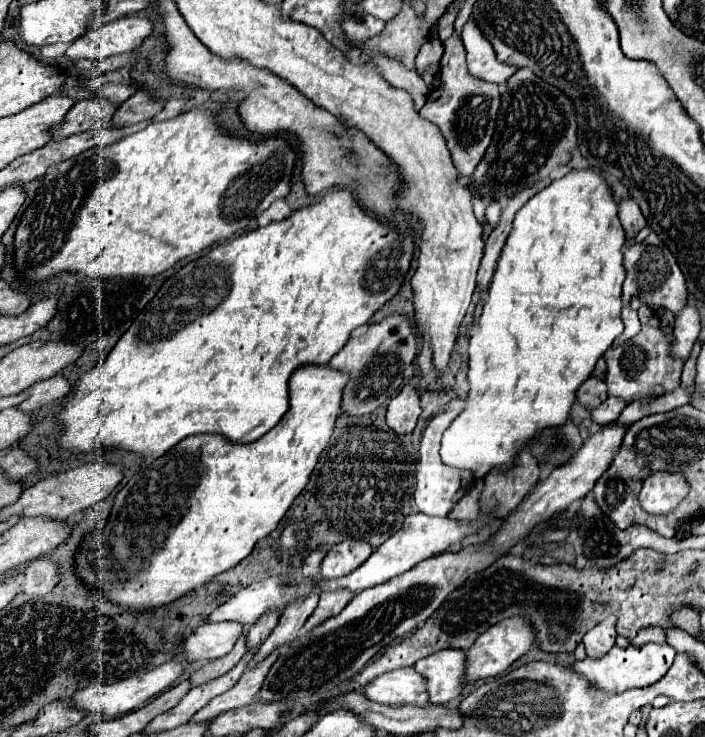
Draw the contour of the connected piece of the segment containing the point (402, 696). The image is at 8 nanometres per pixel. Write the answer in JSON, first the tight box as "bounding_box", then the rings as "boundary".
{"bounding_box":[362,667,430,707],"boundary":[[[414,667],[396,669],[380,675],[372,683],[368,683],[362,691],[370,701],[386,703],[392,707],[400,707],[406,703],[430,705],[426,695],[426,679],[414,671]]]}

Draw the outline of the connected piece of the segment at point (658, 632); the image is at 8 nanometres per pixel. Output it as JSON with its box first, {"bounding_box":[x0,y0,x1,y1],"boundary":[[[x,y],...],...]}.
{"bounding_box":[630,627,666,647],"boundary":[[[646,627],[630,643],[634,647],[642,647],[646,643],[666,643],[666,631],[662,627]]]}

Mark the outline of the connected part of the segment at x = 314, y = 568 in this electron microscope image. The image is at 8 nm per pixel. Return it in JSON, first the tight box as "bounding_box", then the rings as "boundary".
{"bounding_box":[302,547,326,577],"boundary":[[[322,547],[316,549],[316,551],[312,551],[312,553],[306,557],[304,565],[302,565],[302,575],[304,575],[304,577],[318,577],[320,563],[322,563],[324,555],[326,555],[326,551],[324,551]]]}

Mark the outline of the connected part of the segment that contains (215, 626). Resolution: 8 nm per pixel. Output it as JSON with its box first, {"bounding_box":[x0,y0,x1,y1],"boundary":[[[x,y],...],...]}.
{"bounding_box":[182,623,248,661],"boundary":[[[204,623],[186,639],[182,657],[194,661],[214,661],[228,655],[248,627],[244,623]]]}

